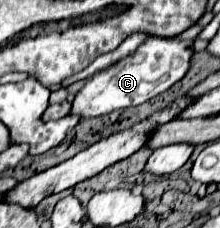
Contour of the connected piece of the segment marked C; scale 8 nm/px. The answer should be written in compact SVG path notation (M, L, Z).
M149 38L133 54L129 54L127 58L119 60L117 64L95 74L77 92L69 114L81 116L81 118L103 116L103 114L109 114L119 108L143 104L143 102L151 100L153 96L169 90L189 70L189 60L193 54L191 44L193 42L181 42L181 40L169 40L169 38Z

